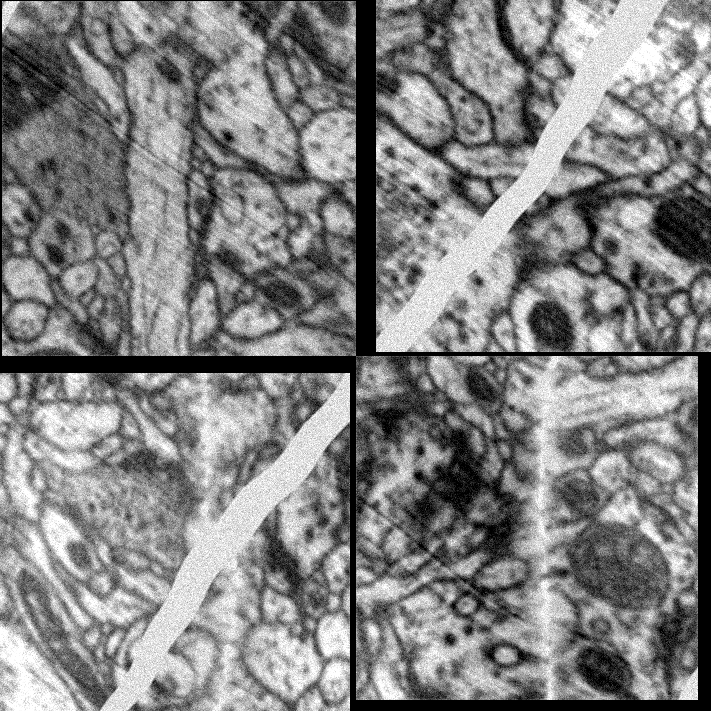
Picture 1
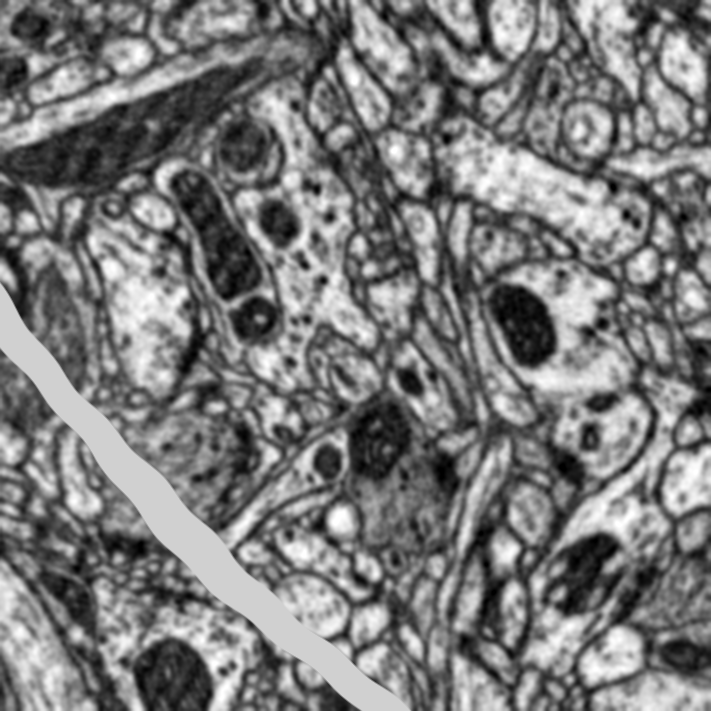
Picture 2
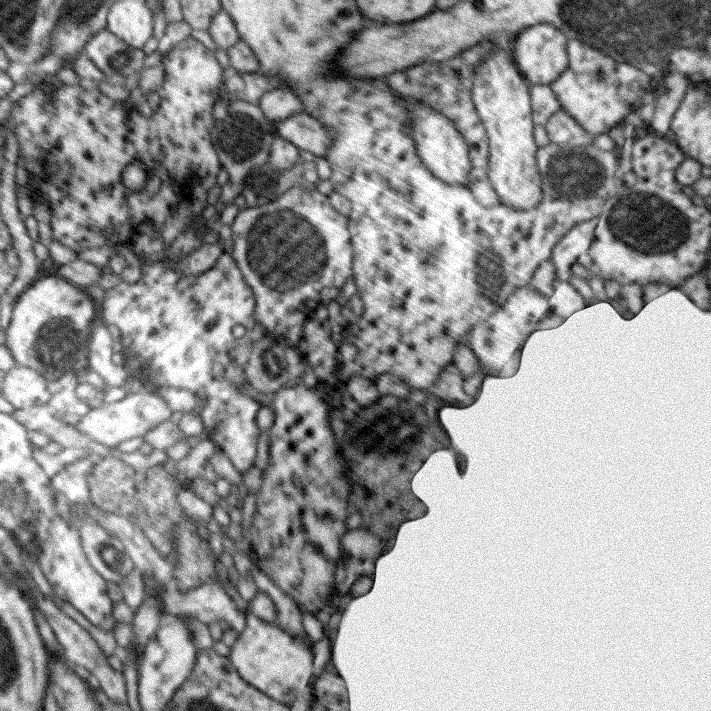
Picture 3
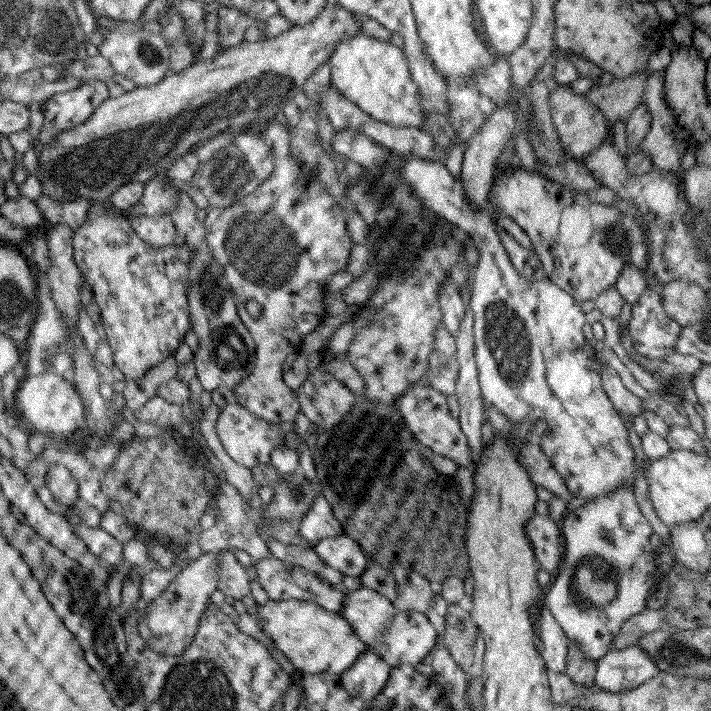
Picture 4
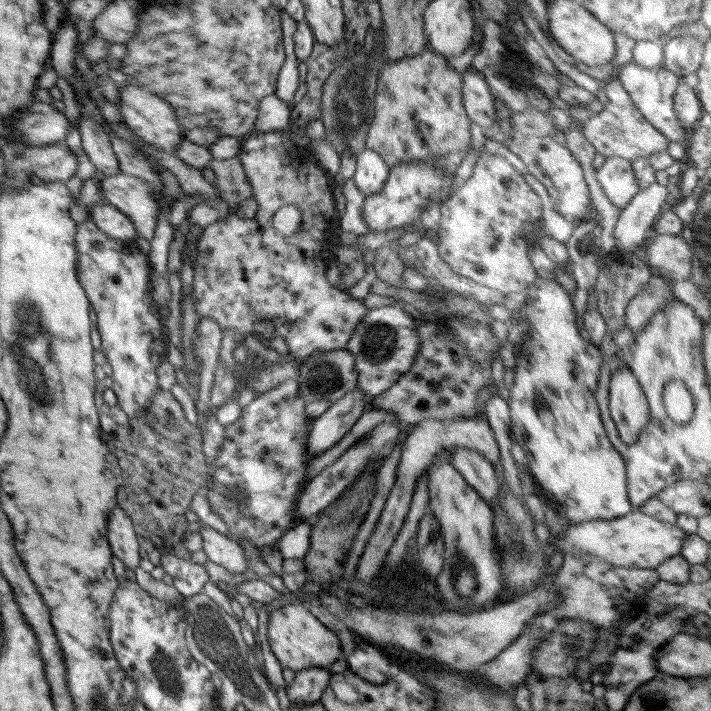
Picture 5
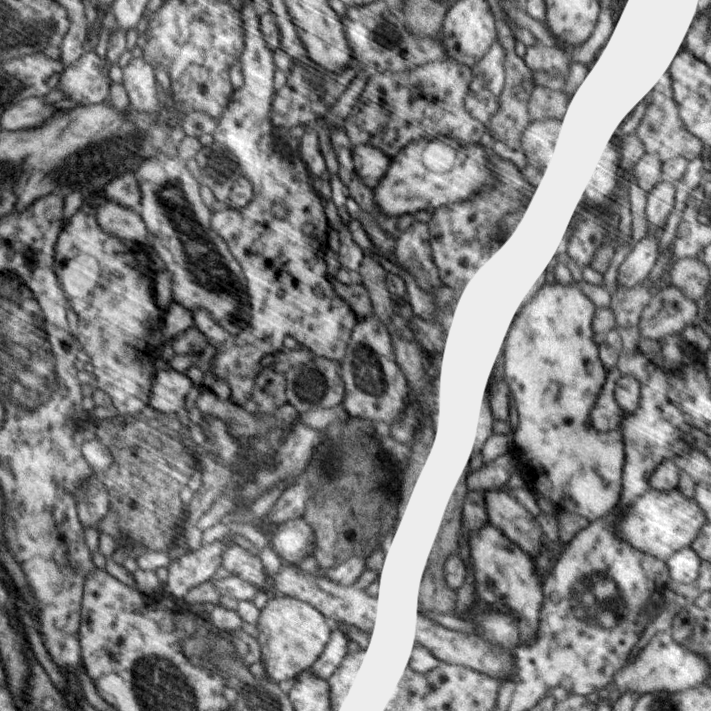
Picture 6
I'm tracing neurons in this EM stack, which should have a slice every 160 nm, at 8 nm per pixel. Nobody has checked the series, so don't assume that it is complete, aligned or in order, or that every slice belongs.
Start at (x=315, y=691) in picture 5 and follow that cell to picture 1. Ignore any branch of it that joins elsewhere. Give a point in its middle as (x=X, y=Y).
(x=76, y=281)

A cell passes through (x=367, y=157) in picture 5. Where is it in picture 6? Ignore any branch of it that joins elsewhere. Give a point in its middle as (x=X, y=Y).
(x=372, y=165)

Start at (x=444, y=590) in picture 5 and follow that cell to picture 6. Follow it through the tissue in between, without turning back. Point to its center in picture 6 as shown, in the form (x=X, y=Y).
(x=505, y=573)

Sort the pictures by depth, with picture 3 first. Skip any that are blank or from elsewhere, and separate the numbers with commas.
3, 1, 4, 2, 6, 5

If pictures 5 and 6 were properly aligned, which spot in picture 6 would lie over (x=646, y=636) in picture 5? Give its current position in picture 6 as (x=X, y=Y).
(x=646, y=640)

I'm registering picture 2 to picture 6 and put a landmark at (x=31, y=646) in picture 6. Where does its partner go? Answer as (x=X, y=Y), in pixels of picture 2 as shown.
(x=35, y=651)

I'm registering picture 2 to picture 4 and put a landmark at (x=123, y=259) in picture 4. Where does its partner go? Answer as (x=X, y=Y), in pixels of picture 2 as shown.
(x=136, y=250)

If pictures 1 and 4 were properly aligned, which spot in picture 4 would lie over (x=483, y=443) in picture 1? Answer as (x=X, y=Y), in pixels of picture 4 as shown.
(x=143, y=103)

